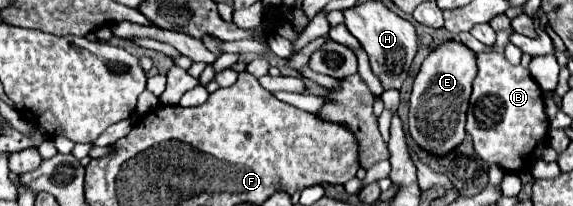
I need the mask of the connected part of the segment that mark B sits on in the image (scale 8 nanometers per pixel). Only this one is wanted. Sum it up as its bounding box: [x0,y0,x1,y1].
[467,30,549,172]

